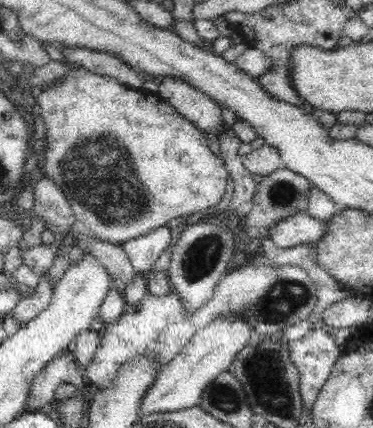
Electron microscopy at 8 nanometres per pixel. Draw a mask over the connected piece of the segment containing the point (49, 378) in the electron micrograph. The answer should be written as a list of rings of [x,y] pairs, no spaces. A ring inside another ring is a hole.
[[[69,349],[52,359],[33,379],[25,412],[38,412],[51,403],[61,383],[73,383],[75,390],[81,391],[87,381],[83,374],[79,374],[81,370],[77,370],[78,368]]]

